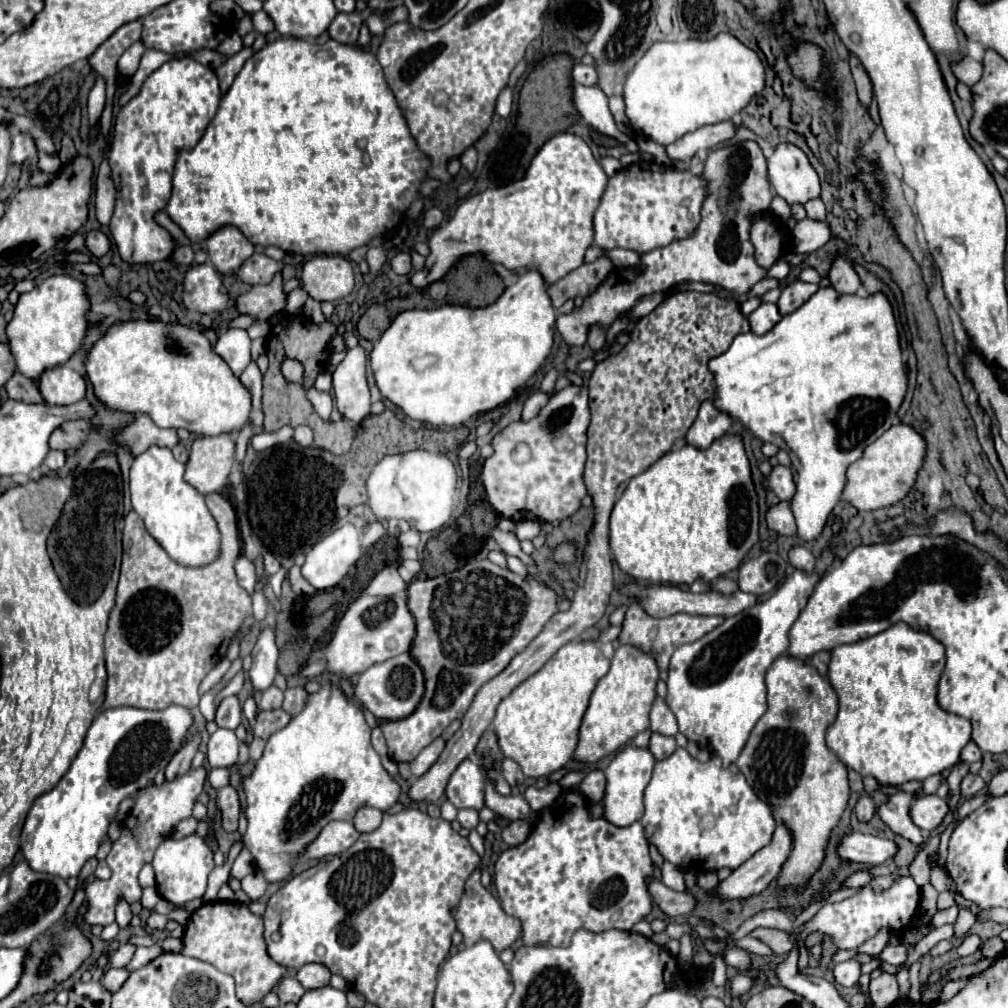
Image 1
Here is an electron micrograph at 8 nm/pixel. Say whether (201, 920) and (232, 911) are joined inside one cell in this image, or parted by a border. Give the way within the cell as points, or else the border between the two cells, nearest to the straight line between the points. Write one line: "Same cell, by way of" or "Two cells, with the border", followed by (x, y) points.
Same cell, by way of (207, 926), (218, 921)

